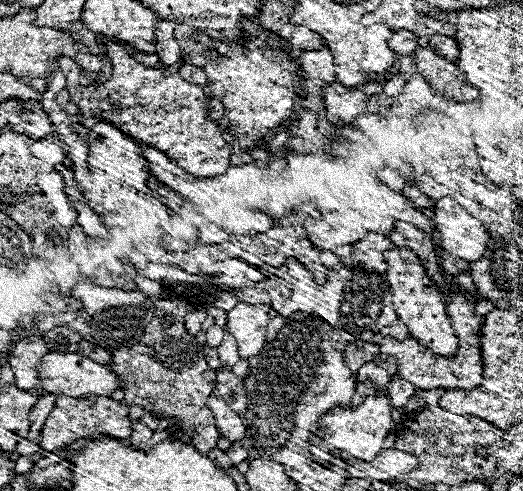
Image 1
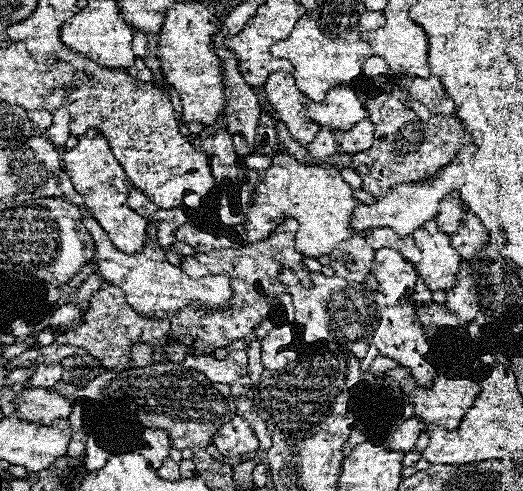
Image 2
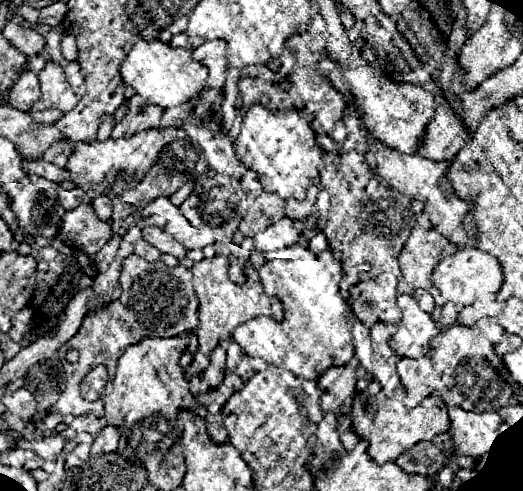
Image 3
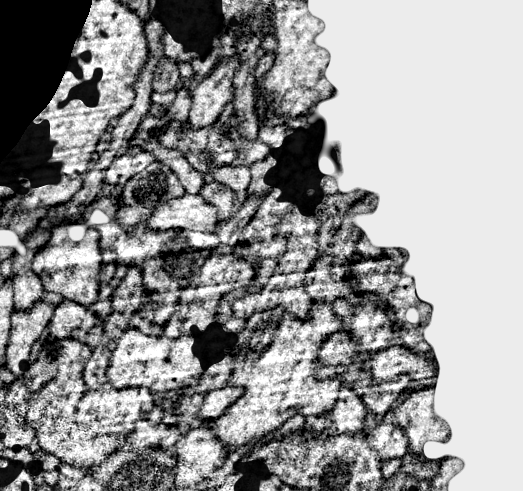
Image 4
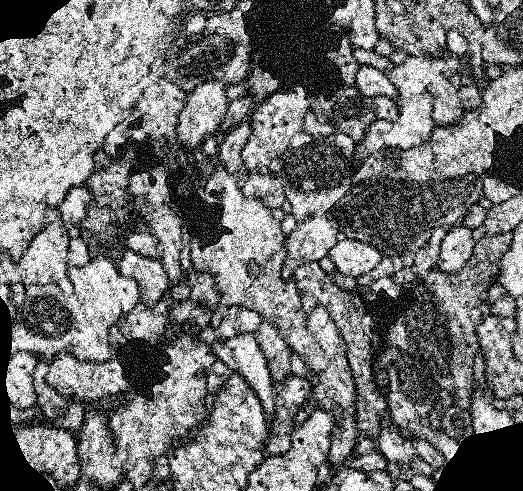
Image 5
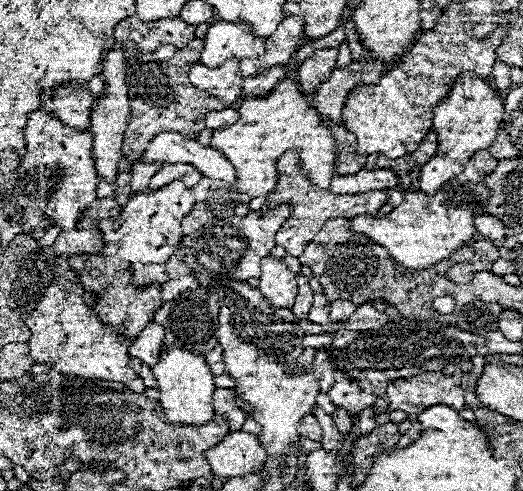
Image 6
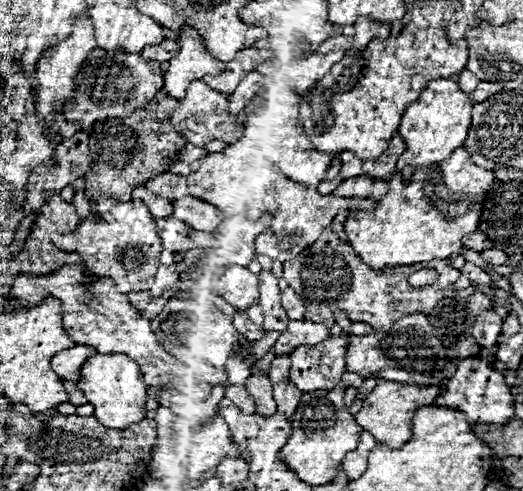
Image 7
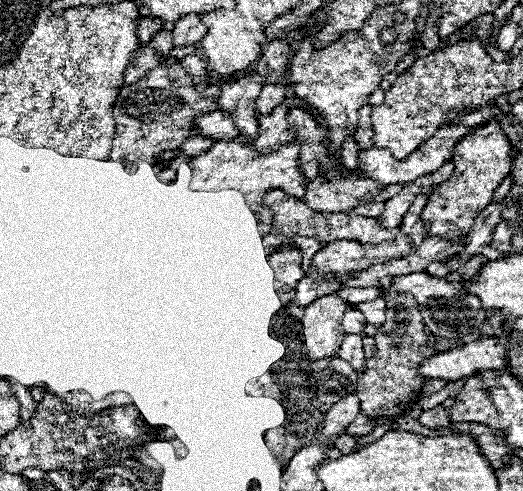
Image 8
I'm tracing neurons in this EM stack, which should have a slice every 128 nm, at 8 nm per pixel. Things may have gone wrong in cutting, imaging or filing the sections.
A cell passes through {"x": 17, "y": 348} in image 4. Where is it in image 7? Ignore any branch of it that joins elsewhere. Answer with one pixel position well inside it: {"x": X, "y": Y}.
{"x": 215, "y": 443}

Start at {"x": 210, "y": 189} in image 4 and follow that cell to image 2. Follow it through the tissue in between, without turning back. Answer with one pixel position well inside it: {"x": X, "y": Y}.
{"x": 226, "y": 372}

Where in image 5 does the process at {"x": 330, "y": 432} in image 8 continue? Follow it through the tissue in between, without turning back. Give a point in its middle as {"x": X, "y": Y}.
{"x": 457, "y": 249}

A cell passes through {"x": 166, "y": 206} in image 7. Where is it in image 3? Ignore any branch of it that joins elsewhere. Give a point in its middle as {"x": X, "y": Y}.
{"x": 307, "y": 206}

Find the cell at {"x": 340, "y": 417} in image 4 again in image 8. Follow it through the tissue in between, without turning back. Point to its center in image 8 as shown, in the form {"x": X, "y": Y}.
{"x": 221, "y": 127}

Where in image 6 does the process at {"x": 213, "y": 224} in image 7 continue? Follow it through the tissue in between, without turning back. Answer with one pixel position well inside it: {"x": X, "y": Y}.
{"x": 169, "y": 148}

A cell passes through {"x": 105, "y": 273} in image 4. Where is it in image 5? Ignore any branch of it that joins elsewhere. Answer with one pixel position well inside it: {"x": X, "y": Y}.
{"x": 370, "y": 80}

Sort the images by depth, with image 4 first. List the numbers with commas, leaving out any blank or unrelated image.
4, 8, 1, 5, 2, 6, 3, 7

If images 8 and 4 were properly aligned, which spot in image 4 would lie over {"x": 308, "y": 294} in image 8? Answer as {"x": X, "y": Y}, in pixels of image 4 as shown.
{"x": 229, "y": 241}

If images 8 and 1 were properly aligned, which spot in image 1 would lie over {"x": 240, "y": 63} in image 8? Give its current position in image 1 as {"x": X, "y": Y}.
{"x": 363, "y": 79}

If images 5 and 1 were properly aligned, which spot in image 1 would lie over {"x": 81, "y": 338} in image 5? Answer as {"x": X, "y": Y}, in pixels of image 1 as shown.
{"x": 312, "y": 7}

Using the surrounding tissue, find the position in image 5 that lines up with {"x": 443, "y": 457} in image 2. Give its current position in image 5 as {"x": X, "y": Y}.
{"x": 364, "y": 31}

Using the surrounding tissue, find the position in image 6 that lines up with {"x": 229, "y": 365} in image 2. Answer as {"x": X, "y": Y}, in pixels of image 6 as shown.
{"x": 326, "y": 312}

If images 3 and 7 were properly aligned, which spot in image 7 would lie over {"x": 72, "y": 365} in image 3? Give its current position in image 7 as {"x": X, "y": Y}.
{"x": 424, "y": 310}

